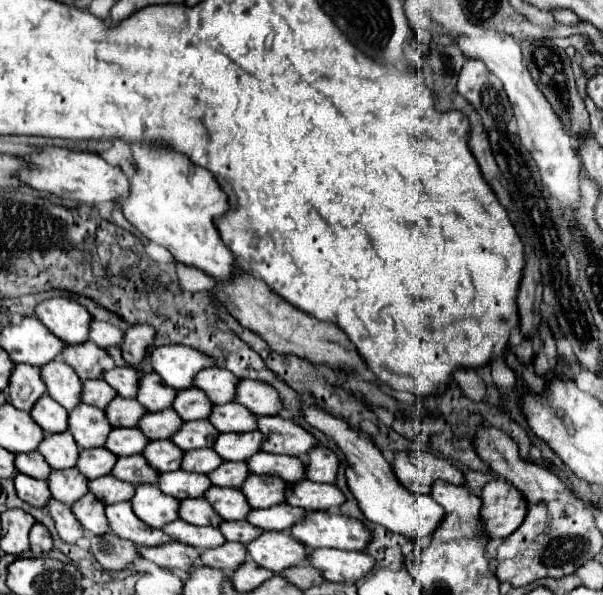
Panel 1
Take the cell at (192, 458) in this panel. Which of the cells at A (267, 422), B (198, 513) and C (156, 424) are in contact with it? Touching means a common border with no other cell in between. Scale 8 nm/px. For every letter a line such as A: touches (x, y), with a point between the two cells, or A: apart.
A: apart
B: apart
C: apart

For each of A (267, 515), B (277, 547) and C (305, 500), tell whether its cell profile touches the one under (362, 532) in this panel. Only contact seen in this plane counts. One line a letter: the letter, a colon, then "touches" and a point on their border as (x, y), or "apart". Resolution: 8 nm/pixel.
A: touches (298, 523)
B: touches (299, 540)
C: touches (322, 510)

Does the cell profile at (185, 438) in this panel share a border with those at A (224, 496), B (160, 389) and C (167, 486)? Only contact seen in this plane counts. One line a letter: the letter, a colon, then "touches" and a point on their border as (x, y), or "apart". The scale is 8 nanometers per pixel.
A: apart
B: apart
C: apart

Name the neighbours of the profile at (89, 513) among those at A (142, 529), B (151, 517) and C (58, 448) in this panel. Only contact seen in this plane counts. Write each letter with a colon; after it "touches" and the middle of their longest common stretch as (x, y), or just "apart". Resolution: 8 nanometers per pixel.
A: touches (107, 518)
B: apart
C: apart

